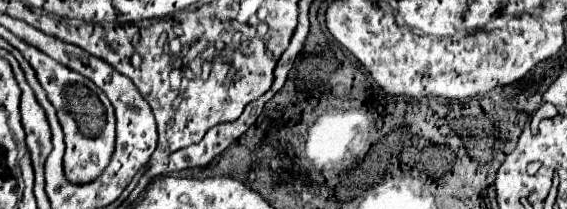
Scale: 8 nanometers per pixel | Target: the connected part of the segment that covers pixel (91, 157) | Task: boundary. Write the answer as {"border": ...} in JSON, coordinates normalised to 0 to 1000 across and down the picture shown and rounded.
{"border":[[[88,282],[81,292],[78,330],[78,388],[71,388],[78,416],[88,493],[102,531],[106,598],[113,617],[113,837],[123,876],[159,876],[180,837],[180,818],[190,799],[198,732],[201,732],[201,675],[205,675],[205,579],[201,579],[201,512],[190,483],[190,464],[173,426],[159,378],[145,368],[141,349],[106,311],[102,292]]]}

